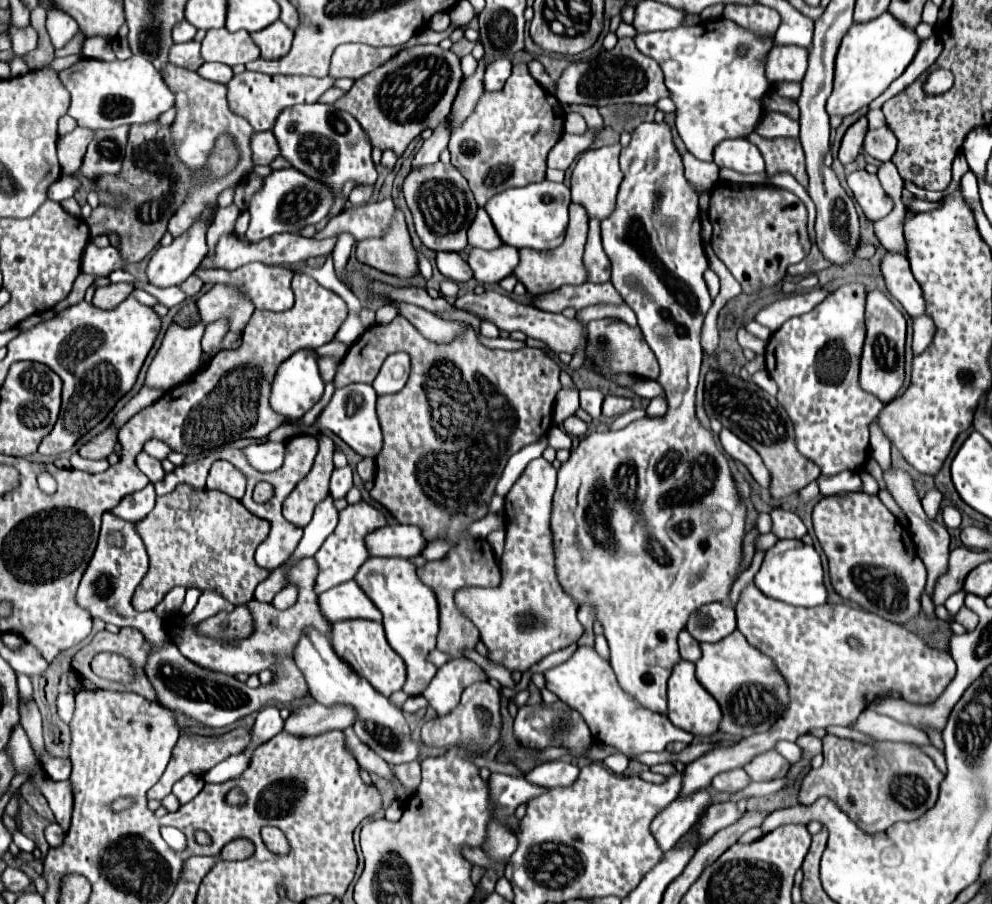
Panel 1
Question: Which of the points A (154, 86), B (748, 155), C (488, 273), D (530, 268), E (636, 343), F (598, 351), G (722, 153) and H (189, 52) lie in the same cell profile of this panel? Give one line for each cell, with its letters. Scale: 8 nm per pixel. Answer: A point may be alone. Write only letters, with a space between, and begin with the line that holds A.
A
B G
C
D
E F
H

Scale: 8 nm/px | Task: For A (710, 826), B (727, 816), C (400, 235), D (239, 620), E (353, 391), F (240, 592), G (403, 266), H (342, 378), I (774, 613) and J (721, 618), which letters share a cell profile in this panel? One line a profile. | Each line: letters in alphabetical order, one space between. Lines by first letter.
A B
C G
D
E
F
H
I
J

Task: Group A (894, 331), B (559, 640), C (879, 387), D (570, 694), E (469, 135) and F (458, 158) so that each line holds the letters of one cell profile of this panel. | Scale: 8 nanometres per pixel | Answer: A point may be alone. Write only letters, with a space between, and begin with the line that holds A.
A C
B
D
E F

